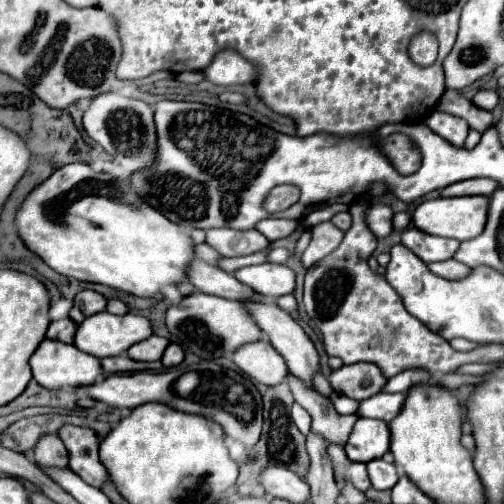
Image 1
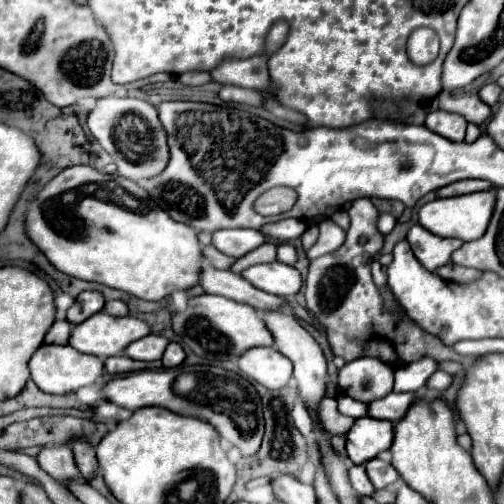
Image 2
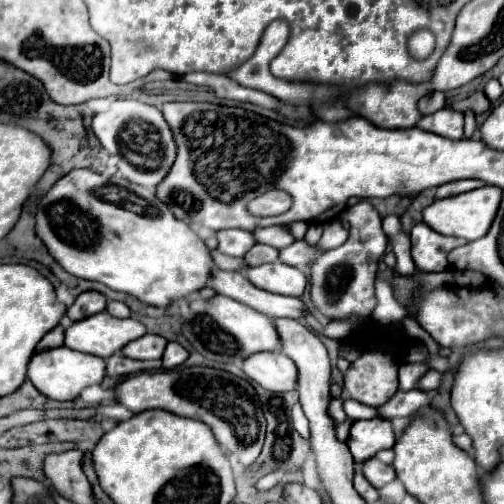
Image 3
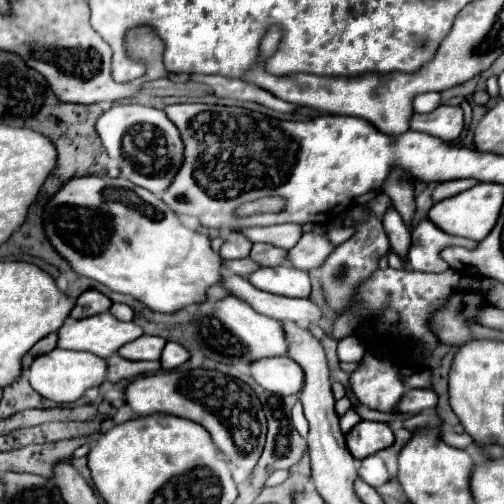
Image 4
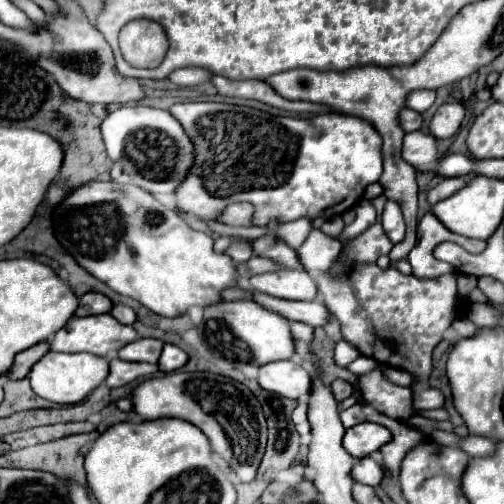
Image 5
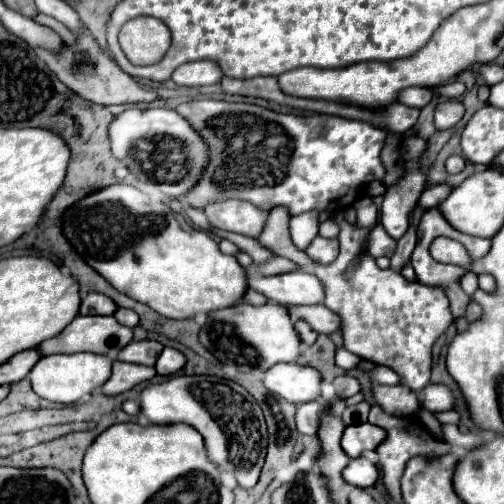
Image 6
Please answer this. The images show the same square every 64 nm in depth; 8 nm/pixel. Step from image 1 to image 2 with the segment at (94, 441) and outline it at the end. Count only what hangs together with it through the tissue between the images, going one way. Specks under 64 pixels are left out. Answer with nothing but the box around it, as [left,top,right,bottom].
[70,440,98,480]

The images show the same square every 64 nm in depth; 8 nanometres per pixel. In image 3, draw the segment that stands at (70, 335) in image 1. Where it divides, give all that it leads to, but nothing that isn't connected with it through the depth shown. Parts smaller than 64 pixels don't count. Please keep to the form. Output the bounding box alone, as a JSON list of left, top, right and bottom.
[36,326,64,352]

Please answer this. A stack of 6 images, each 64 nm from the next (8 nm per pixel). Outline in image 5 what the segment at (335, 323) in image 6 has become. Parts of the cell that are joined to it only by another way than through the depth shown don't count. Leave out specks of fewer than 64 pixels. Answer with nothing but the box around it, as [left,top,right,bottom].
[254,292,330,328]

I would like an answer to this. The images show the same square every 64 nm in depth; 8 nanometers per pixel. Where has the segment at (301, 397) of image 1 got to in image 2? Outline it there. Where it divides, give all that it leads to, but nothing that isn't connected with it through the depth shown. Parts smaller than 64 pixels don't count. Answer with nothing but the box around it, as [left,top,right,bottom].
[318,398,354,434]

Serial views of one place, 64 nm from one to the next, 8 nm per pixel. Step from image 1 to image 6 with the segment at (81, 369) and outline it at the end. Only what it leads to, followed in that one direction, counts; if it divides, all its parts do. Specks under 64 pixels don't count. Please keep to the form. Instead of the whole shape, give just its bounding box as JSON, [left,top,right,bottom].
[30,352,112,404]

